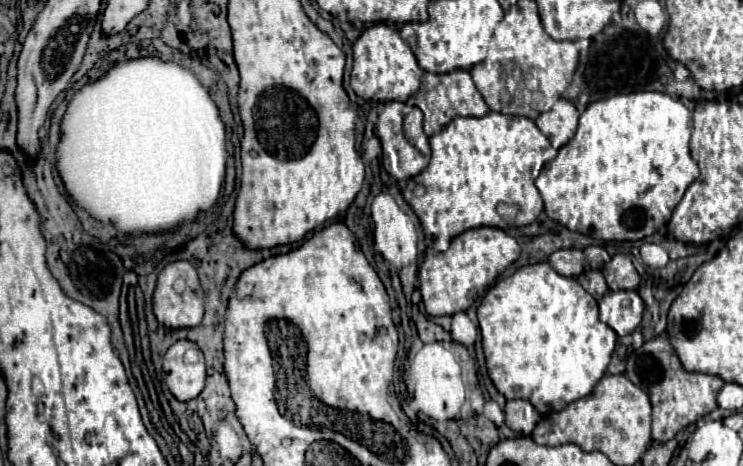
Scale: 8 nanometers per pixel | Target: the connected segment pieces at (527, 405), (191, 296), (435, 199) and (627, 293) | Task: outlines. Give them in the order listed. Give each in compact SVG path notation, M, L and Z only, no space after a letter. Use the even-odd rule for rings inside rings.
M507 400L507 406L505 406L505 424L511 430L529 436L533 432L533 428L537 426L539 418L541 416L531 406L531 402L527 402L527 400Z
M179 260L163 268L153 294L153 312L157 316L157 322L167 328L191 328L203 320L203 288L191 262Z
M489 112L483 118L461 118L461 116L457 116L439 134L431 136L429 138L429 144L431 144L431 150L433 150L431 160L429 160L429 166L421 174L417 174L415 178L409 180L407 188L403 190L403 196L405 196L407 204L413 208L413 212L417 214L417 218L421 220L421 228L425 232L425 240L427 240L427 244L431 248L435 248L435 250L447 250L449 244L451 244L451 240L455 236L459 236L465 230L479 228L479 226L495 226L495 228L501 228L501 230L507 230L507 228L513 228L513 226L527 226L527 224L533 224L537 220L537 216L541 214L543 200L539 196L539 190L535 188L535 178L539 176L539 170L543 168L543 164L549 162L549 160L553 160L557 156L557 150L551 146L551 142L547 140L547 136L541 134L541 130L535 126L533 120L529 120L525 116L505 116L505 114L499 114L499 112ZM417 186L423 188L423 194L421 196L415 194L417 192Z
M609 290L599 302L601 322L609 324L617 332L617 336L631 334L639 326L643 310L645 304L633 290Z

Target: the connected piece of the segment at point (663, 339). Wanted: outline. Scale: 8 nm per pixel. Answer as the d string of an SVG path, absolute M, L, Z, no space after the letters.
M661 334L653 340L645 342L637 354L631 354L627 358L625 376L631 382L635 382L639 388L649 390L651 404L655 404L655 408L653 408L653 440L657 440L657 442L671 440L683 426L713 412L717 408L717 390L721 390L721 386L725 384L719 376L687 372L681 366L667 334Z

